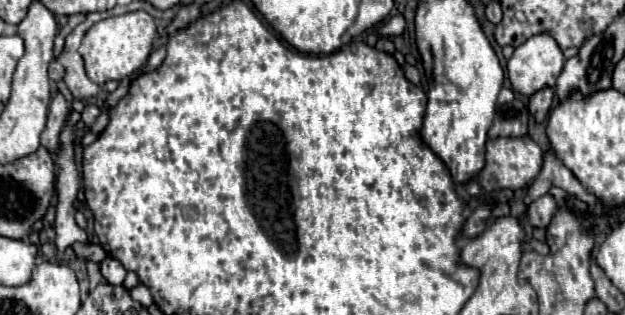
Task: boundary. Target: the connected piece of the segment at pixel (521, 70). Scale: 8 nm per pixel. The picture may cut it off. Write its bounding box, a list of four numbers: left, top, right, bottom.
[508,34,566,96]

